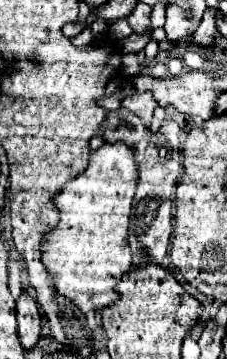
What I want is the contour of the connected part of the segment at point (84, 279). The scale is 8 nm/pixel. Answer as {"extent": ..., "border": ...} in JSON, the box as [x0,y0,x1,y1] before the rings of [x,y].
{"extent":[42,142,136,314],"border":[[[106,142],[90,152],[86,170],[66,182],[56,196],[60,222],[58,228],[44,238],[42,262],[54,276],[56,292],[68,296],[84,314],[110,306],[120,298],[116,284],[132,264],[128,226],[136,186],[136,150],[122,142]]]}

